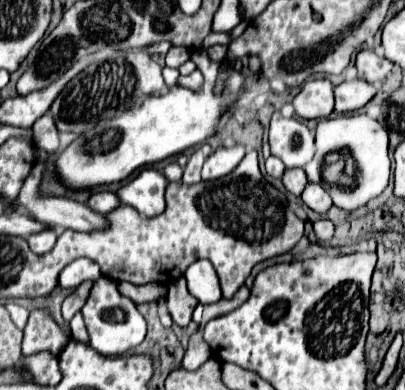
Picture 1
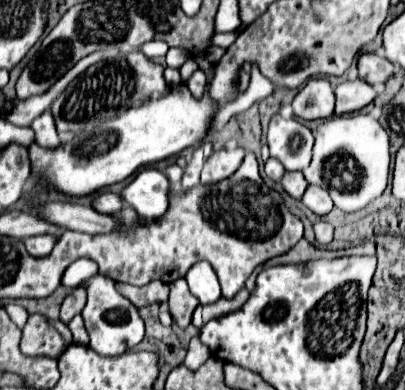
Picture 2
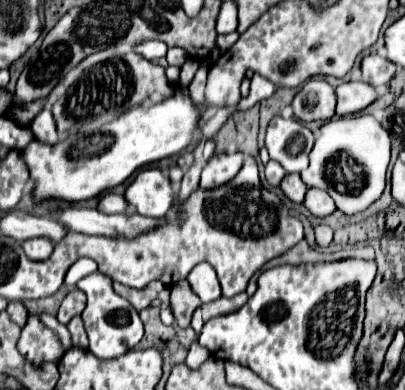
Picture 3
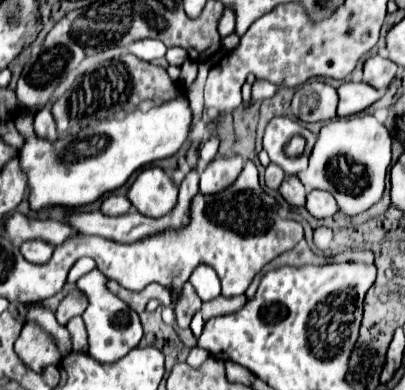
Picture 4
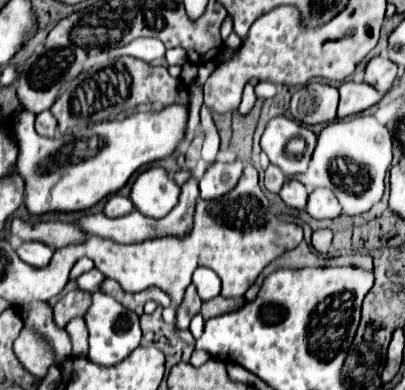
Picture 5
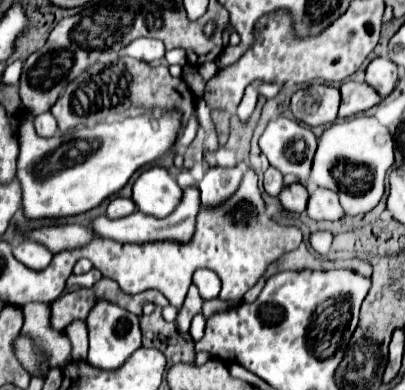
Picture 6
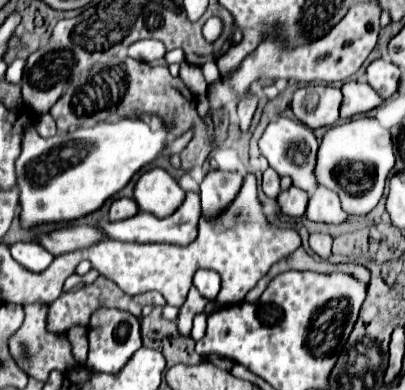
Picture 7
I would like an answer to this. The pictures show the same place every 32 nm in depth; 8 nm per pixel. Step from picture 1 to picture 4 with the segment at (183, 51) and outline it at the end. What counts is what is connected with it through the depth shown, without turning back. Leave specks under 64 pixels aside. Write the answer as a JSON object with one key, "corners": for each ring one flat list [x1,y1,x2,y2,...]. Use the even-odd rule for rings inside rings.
{"corners":[[168,48,168,52,166,52,168,64,174,64,174,66,182,66,186,62,186,58,188,58,188,54,184,48]]}

